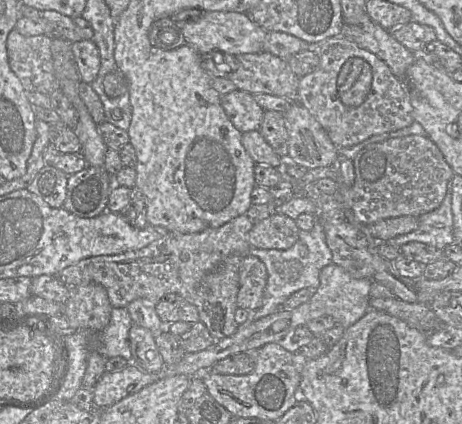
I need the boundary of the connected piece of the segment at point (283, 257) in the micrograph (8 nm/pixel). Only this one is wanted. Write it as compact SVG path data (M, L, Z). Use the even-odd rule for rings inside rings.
M316 216L316 223L310 231L300 230L297 242L287 250L259 249L251 247L250 255L259 258L265 265L267 271L267 284L264 291L263 302L260 308L252 311L252 319L257 320L273 314L282 309L283 303L295 292L301 289L316 290L319 287L319 275L322 268L333 263L332 252L326 243L325 232L320 219Z

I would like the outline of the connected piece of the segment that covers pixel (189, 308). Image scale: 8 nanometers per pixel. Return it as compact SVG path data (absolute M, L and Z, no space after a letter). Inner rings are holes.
M178 294L164 296L155 305L155 311L164 325L179 321L194 324L200 320L194 303Z

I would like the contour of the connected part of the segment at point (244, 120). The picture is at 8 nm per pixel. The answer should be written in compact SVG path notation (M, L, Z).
M236 89L222 96L221 105L241 133L260 129L265 110L258 105L252 94Z

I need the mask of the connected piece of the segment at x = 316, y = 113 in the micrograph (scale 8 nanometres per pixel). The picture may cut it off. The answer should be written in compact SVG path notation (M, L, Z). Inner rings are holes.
M342 35L314 45L320 58L316 70L300 78L298 103L303 105L326 131L337 148L347 148L372 136L410 126L413 107L404 84L375 54Z

